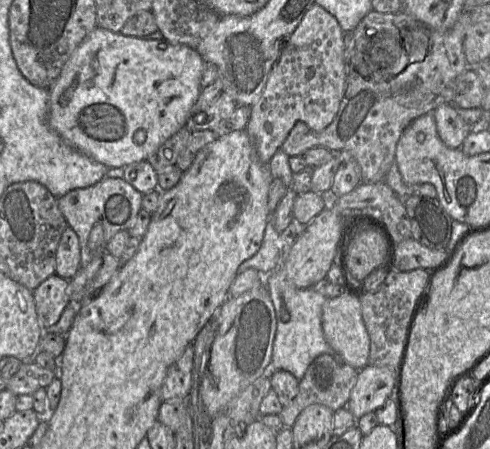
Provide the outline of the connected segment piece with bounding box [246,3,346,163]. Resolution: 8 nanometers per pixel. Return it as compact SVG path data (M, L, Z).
M314 3L286 39L260 99L251 106L246 130L259 159L269 163L297 122L322 131L336 116L346 85L344 31L337 19Z

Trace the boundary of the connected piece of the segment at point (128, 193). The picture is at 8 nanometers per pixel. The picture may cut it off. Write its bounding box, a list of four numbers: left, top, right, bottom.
[57,177,143,267]

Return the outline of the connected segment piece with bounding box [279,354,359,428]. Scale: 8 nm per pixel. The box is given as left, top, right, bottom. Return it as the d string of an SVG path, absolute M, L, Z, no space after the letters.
M322 354L308 367L304 377L299 382L299 392L292 403L283 407L279 417L284 428L291 428L299 414L311 404L321 404L332 411L346 407L351 391L358 379L358 370L342 361L337 355Z

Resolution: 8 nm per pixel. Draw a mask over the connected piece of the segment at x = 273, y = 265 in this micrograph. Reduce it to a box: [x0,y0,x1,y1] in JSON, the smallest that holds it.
[237,214,281,277]

